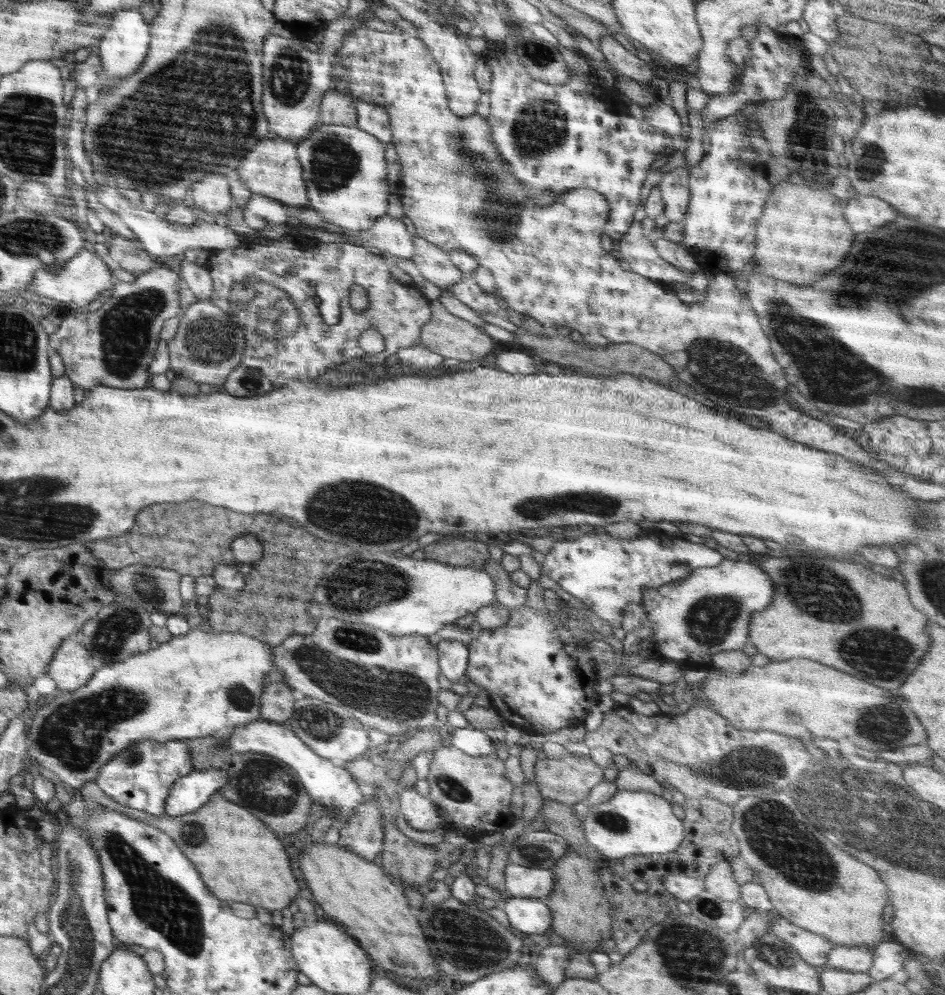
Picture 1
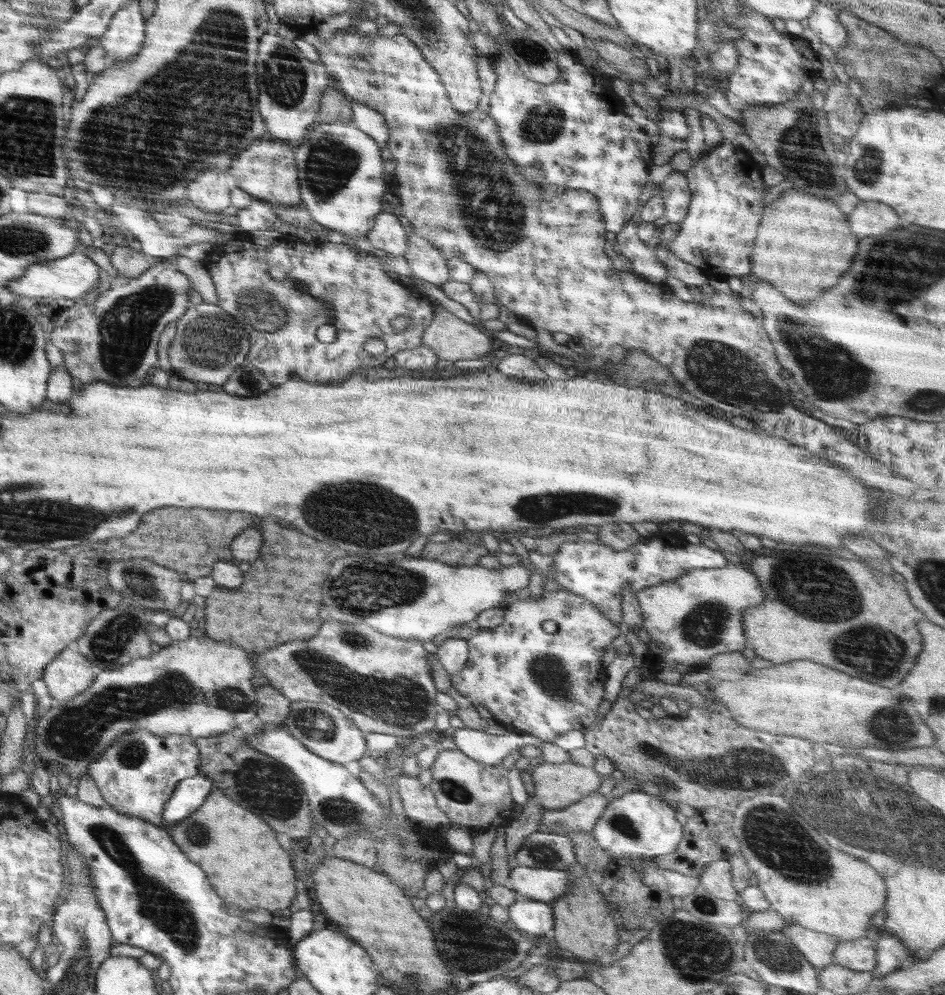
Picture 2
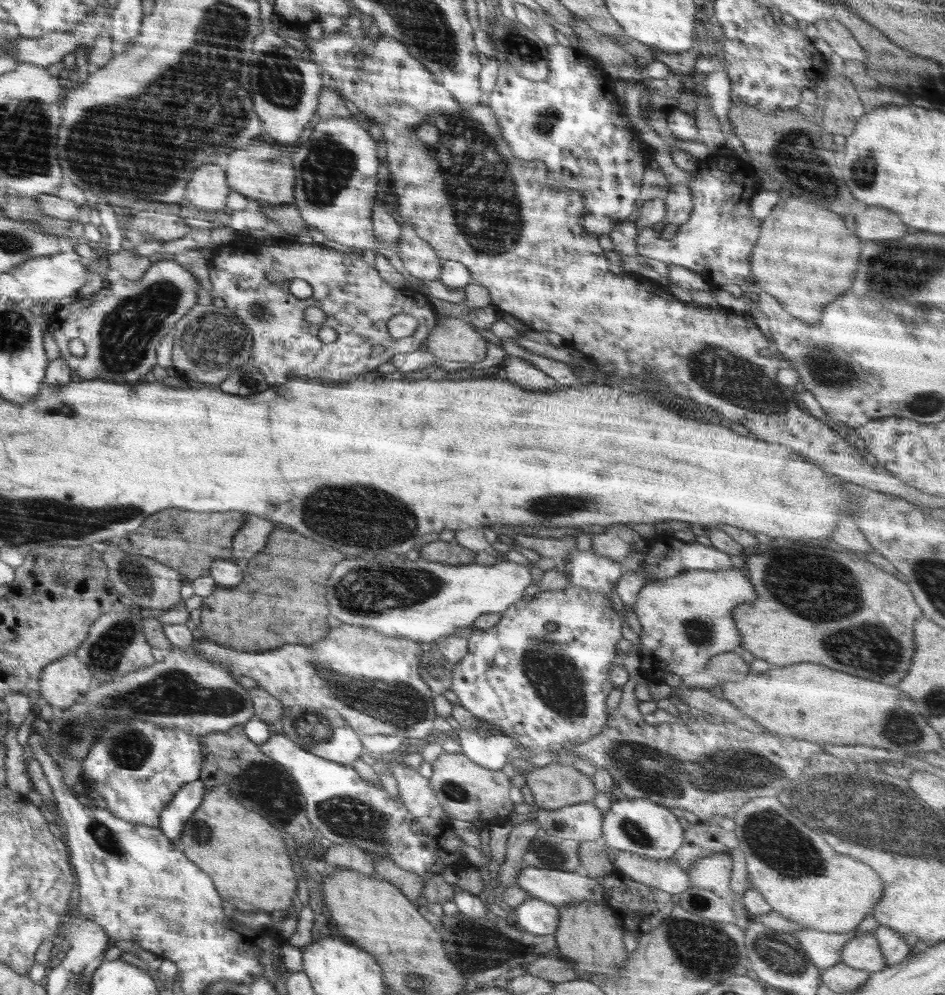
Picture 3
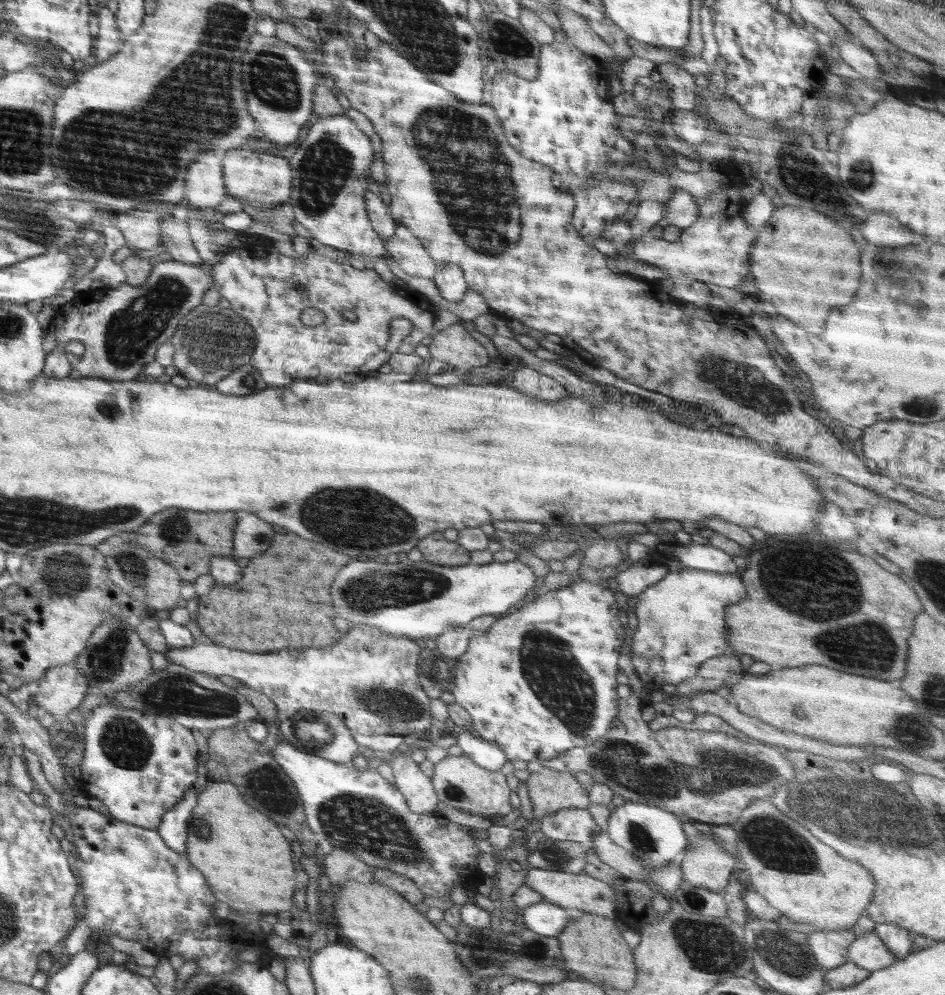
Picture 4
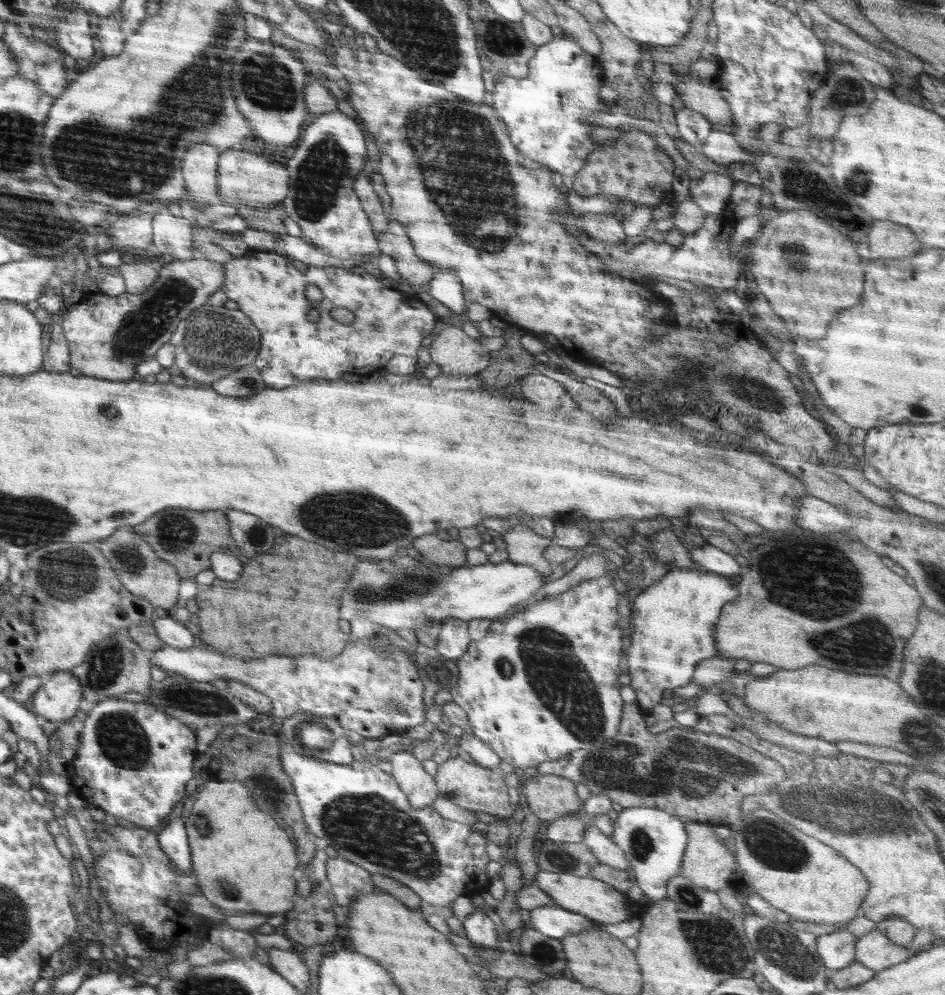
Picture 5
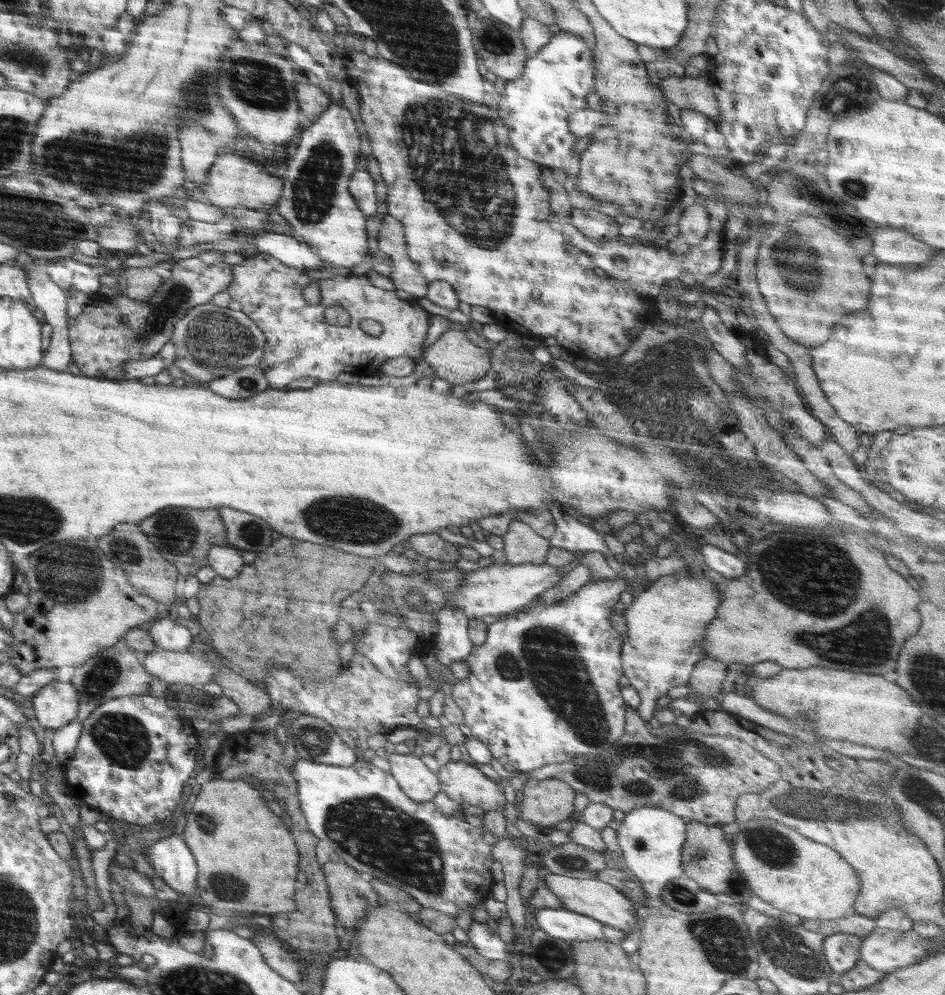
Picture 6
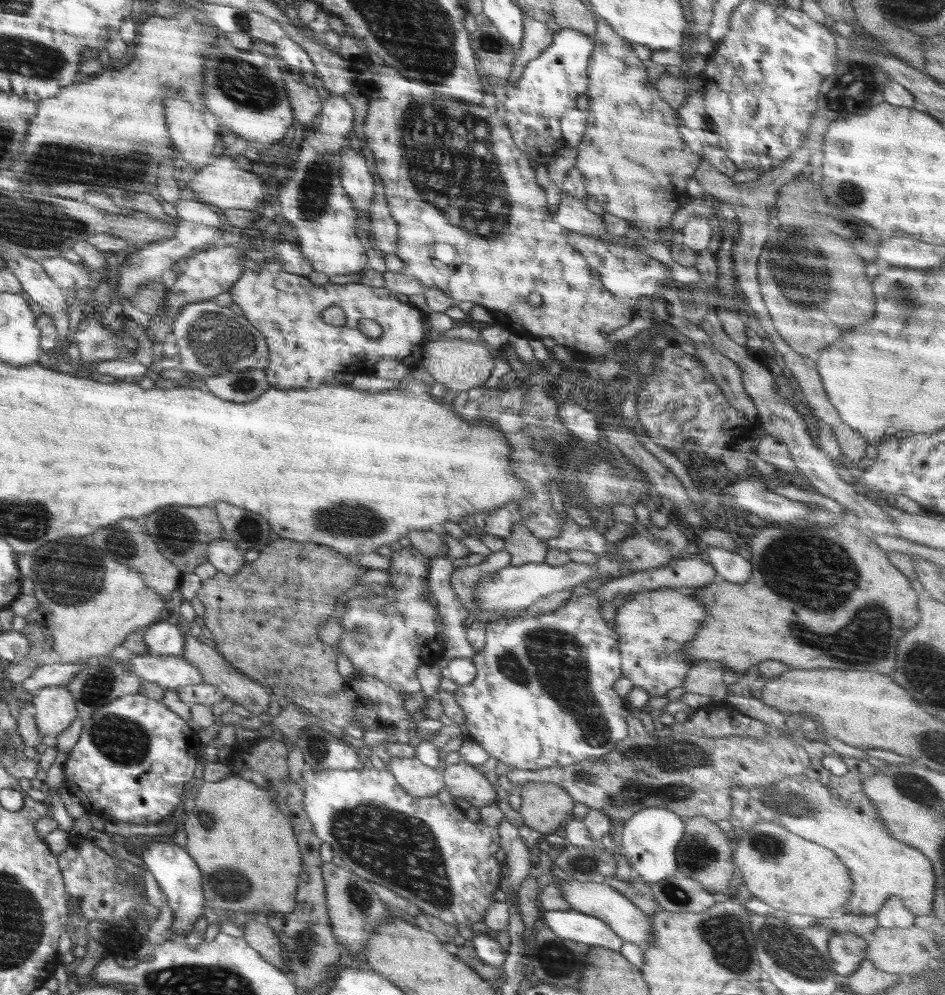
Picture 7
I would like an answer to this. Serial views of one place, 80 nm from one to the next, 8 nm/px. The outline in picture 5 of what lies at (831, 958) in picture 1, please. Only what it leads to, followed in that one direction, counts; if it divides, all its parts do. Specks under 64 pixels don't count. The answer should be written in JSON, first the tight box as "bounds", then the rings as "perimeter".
{"bounds":[855,928,920,972],"perimeter":[[[876,928],[857,940],[855,961],[878,972],[906,962],[912,955],[916,954],[917,949],[920,948],[915,946],[908,948],[890,942],[886,934]]]}

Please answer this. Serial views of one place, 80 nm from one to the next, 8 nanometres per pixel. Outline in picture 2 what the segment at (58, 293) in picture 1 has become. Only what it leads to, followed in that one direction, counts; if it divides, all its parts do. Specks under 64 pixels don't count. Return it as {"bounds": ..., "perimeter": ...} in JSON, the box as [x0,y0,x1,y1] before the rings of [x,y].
{"bounds":[5,248,99,305],"perimeter":[[[81,248],[64,258],[44,261],[29,266],[26,273],[16,280],[10,281],[5,290],[12,291],[25,303],[33,303],[37,298],[50,298],[57,305],[69,304],[90,292],[99,283],[98,265],[84,253]]]}

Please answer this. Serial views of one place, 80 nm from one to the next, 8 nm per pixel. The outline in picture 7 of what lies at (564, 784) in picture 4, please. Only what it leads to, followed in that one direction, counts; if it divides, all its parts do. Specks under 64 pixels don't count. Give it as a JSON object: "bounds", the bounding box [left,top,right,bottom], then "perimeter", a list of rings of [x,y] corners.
{"bounds":[520,782,575,836],"perimeter":[[[529,782],[524,786],[524,801],[520,806],[523,824],[528,828],[550,836],[574,808],[575,800],[557,784]]]}

